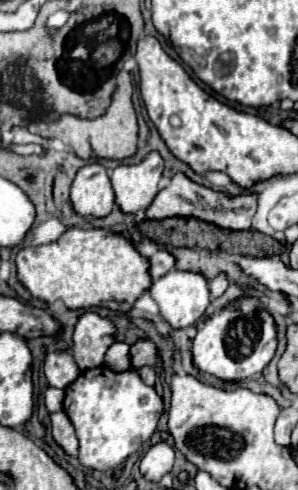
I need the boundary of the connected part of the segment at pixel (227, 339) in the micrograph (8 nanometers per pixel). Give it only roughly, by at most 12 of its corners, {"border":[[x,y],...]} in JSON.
{"border":[[256,297],[208,317],[192,361],[222,381],[264,371],[276,325]]}

